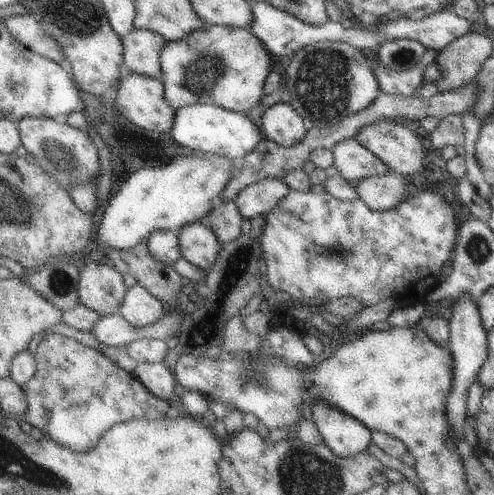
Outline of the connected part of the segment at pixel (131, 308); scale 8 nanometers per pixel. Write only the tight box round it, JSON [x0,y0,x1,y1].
[118,282,166,328]

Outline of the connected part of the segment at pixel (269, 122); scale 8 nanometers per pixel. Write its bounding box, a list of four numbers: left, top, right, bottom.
[262,101,309,147]

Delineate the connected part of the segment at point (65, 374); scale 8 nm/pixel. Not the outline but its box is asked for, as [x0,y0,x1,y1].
[20,333,170,452]

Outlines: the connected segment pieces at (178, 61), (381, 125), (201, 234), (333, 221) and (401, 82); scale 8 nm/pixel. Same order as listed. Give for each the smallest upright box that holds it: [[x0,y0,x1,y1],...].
[[159,24,273,115],[355,119,428,178],[176,220,222,270],[260,190,458,308],[365,49,437,97]]

